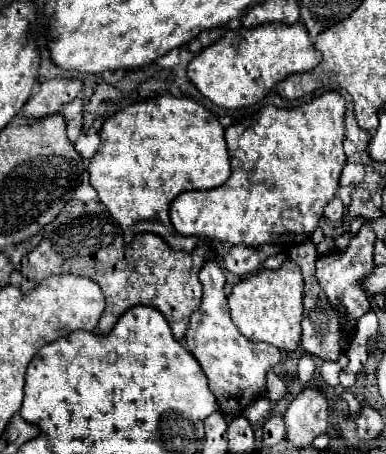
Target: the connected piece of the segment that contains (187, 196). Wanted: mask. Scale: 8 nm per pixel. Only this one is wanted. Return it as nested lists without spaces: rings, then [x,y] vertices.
[[[329,90],[297,108],[263,106],[257,114],[225,128],[225,140],[231,156],[231,176],[223,186],[213,190],[179,194],[169,210],[175,230],[183,236],[217,238],[227,244],[277,244],[291,248],[301,244],[317,228],[325,204],[339,190],[341,170],[347,162],[343,152],[347,102],[337,90]]]

